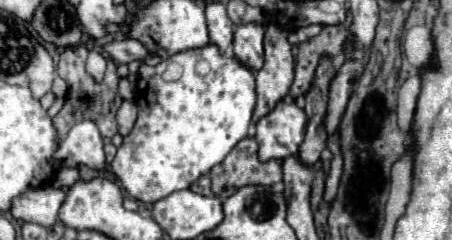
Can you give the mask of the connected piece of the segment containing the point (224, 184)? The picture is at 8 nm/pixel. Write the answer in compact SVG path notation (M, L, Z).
M252 139L240 141L222 163L210 169L212 193L220 199L228 199L240 187L246 185L274 185L282 181L282 165L272 159L262 163L258 159L258 143Z

